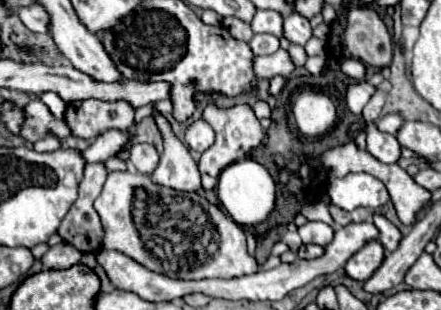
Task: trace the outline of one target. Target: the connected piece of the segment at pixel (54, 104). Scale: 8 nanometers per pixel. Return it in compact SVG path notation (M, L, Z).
M41 93L41 101L49 107L49 111L53 113L55 119L63 119L63 111L65 111L67 105L63 103L63 99L59 95L55 95L55 93Z

